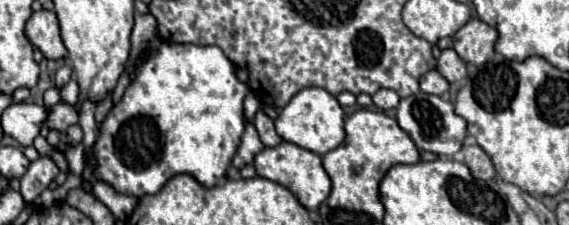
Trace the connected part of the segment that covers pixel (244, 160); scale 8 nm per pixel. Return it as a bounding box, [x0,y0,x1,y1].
[232,123,264,169]

